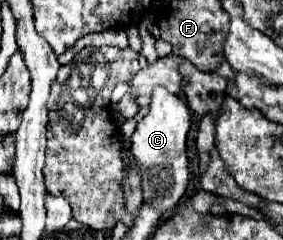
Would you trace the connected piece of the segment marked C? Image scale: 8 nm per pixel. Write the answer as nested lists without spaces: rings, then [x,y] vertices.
[[[156,87],[150,103],[150,113],[138,123],[132,135],[132,155],[142,173],[142,193],[148,203],[160,203],[160,213],[172,211],[182,197],[190,181],[188,155],[186,155],[186,135],[190,129],[188,105],[176,95],[168,93],[164,87]]]

